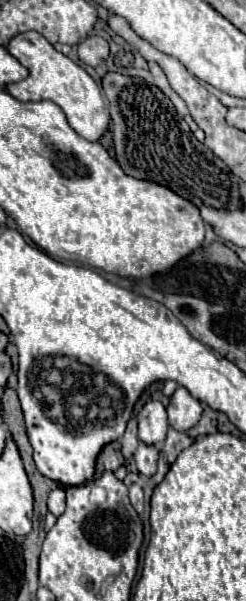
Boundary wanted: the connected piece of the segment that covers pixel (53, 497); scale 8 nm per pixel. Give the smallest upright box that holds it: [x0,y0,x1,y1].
[48,488,66,516]

